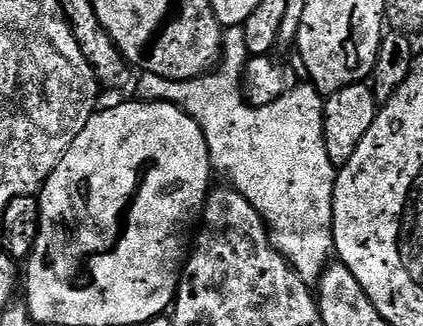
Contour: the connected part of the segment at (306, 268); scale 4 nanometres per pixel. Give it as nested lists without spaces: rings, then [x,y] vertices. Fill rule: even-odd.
[[[229,27],[223,33],[223,49],[222,59],[219,61],[215,70],[209,71],[203,76],[199,76],[194,80],[188,81],[168,81],[166,78],[155,76],[152,73],[145,72],[140,76],[141,80],[136,84],[136,92],[141,101],[144,102],[163,102],[165,104],[173,104],[178,106],[186,115],[192,116],[194,122],[198,122],[198,126],[204,131],[204,137],[208,143],[208,149],[212,155],[213,161],[218,162],[228,171],[231,187],[237,192],[243,194],[250,202],[250,206],[254,206],[254,210],[258,210],[260,217],[264,219],[268,226],[268,237],[271,238],[273,246],[284,255],[288,265],[301,276],[306,282],[319,281],[324,269],[329,265],[334,256],[333,233],[334,233],[334,197],[336,194],[336,177],[338,175],[337,165],[330,162],[330,154],[326,154],[326,142],[324,141],[324,101],[325,97],[320,94],[318,89],[313,86],[306,88],[289,87],[284,96],[278,98],[277,101],[264,108],[254,108],[245,99],[244,85],[242,77],[245,72],[246,51],[244,49],[244,30],[243,27]]]

